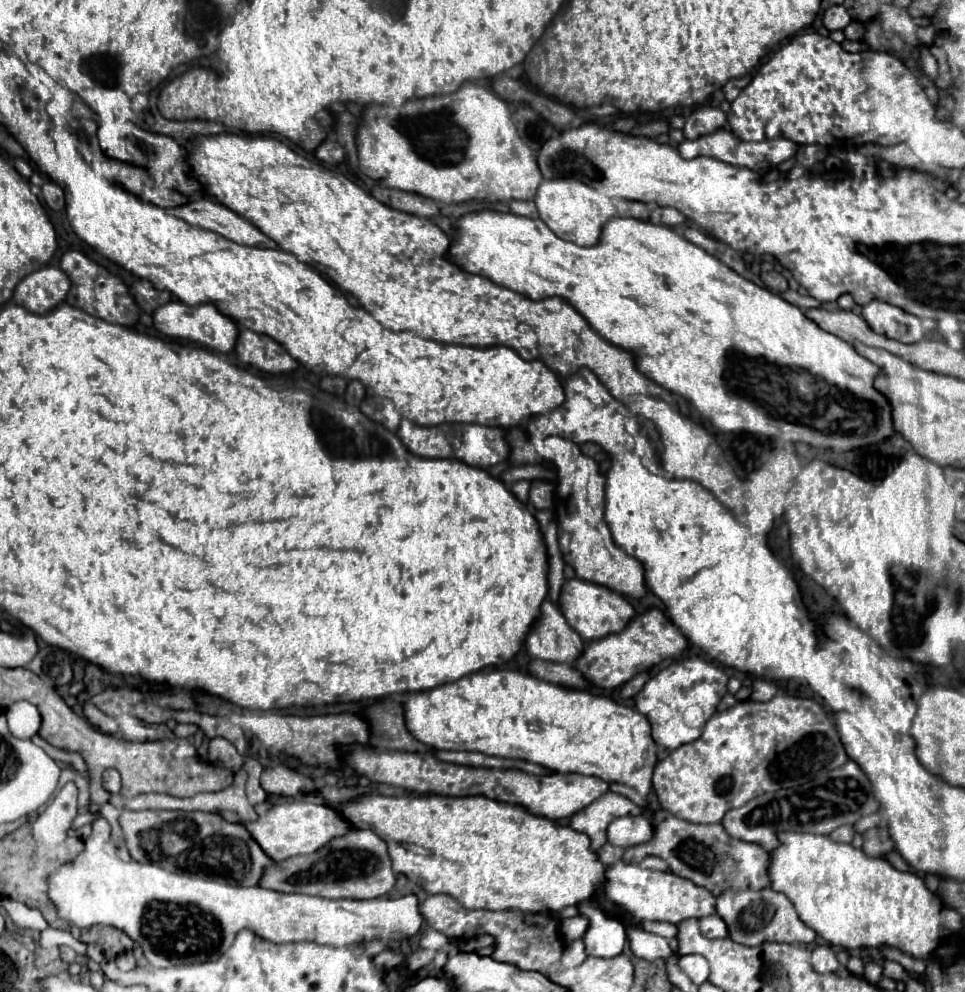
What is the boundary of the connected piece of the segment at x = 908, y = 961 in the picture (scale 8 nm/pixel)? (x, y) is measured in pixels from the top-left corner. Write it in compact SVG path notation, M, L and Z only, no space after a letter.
M880 948L880 952L888 958L888 960L894 960L898 964L902 964L908 972L912 974L918 974L918 976L924 976L926 974L926 962L924 960L916 960L900 950L894 950L894 948Z

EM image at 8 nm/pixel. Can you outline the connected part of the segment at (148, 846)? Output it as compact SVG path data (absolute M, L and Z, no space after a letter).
M124 810L120 826L134 860L154 862L172 872L190 872L238 886L258 886L264 870L272 866L272 860L248 834L248 828L242 822L226 822L218 812L190 812L182 818L168 810Z

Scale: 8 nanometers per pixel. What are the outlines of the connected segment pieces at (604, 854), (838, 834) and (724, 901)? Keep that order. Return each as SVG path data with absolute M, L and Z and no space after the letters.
M604 844L604 846L598 850L598 854L600 854L600 860L602 860L606 866L612 866L612 864L622 856L622 848L616 848L616 846L612 846L612 844Z
M840 826L840 828L836 828L836 830L830 834L830 838L836 840L836 842L852 842L854 830L852 830L852 826Z
M772 888L746 890L746 892L724 892L716 900L718 914L726 920L730 928L730 938L744 946L758 946L762 942L786 942L786 944L810 944L816 932L800 922L792 902Z

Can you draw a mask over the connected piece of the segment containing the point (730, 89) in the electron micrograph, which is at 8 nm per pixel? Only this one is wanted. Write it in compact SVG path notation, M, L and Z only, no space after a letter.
M746 76L746 78L736 78L736 80L730 80L730 82L722 88L722 92L724 92L726 100L728 100L728 102L732 102L732 100L740 94L740 90L748 84L748 80L750 80L748 76Z

